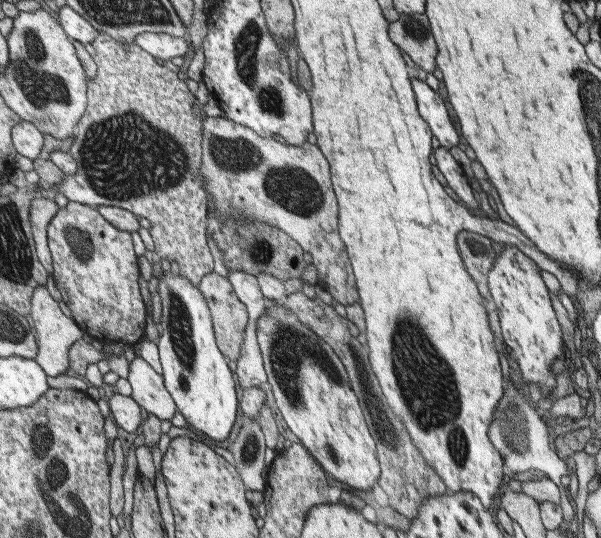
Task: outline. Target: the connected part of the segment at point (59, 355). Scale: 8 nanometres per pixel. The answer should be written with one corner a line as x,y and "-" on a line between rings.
40,286
34,292
32,312
30,314
32,322
34,322
34,330
36,330
37,342
39,344
39,353
35,359
42,365
44,372
50,377
65,374
66,370
71,368
69,352
72,345
88,337
73,318
66,316
62,312
60,304
56,301
56,298
50,294
48,287

